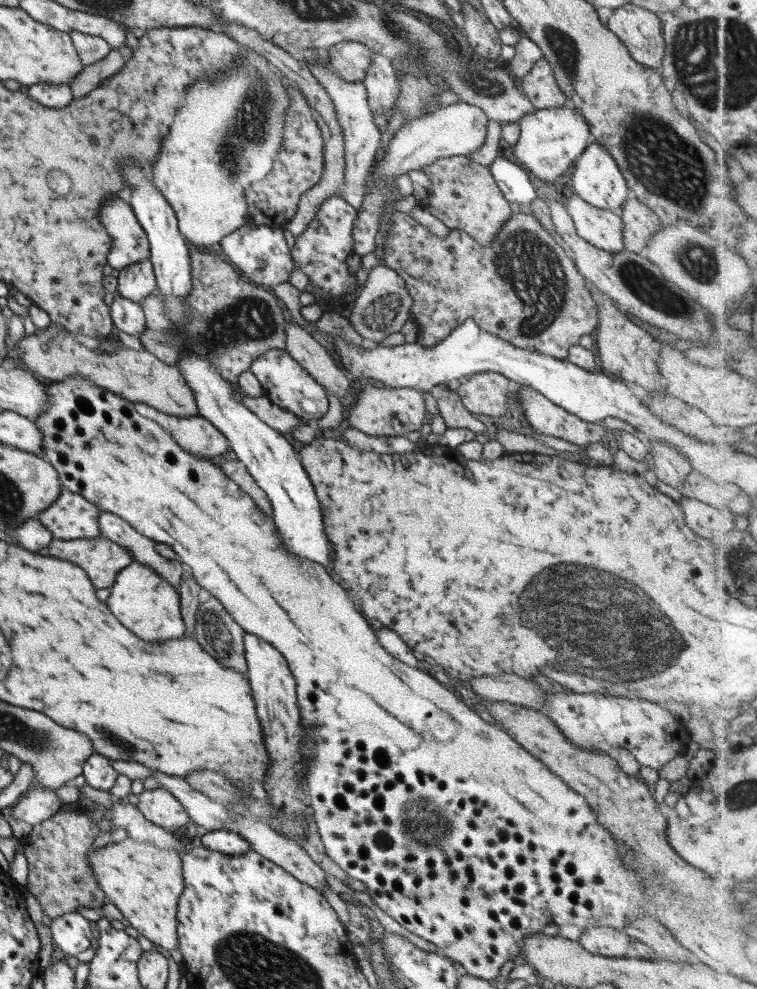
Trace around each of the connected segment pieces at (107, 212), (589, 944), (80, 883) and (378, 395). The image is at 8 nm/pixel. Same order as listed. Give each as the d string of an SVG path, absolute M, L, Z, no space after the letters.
M125 195L106 202L100 216L102 224L113 240L107 263L122 270L127 266L149 259L150 243Z
M591 927L584 929L578 942L590 952L607 957L631 955L631 938L625 931L611 927Z
M65 808L54 818L35 827L31 833L20 840L24 855L28 860L27 894L37 897L44 915L54 920L67 913L79 912L78 908L93 908L99 911L107 900L105 892L99 887L86 855L98 834L112 831L114 825L108 820L94 824L89 814L81 814L76 809Z
M366 385L350 407L349 424L367 436L406 436L421 429L424 418L429 417L427 409L424 395L418 389Z

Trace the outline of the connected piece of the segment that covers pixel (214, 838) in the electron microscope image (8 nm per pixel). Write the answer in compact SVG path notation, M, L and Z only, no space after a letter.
M226 829L201 831L193 844L229 856L244 855L251 850L250 844L242 838L242 835Z

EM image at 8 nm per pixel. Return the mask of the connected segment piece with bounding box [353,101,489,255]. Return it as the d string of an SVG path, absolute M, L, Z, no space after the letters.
M460 101L430 110L423 117L410 119L400 127L390 140L386 153L381 153L374 164L374 187L365 194L354 223L353 252L365 255L377 250L375 238L380 232L384 210L390 205L393 178L399 174L407 175L410 170L421 170L423 166L434 164L442 157L464 157L476 152L484 144L488 121L478 106Z

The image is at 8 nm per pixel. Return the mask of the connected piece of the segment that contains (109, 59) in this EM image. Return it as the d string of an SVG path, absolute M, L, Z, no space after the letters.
M111 49L102 60L85 66L71 83L73 98L88 96L97 86L116 74L124 66L125 61L122 53Z

